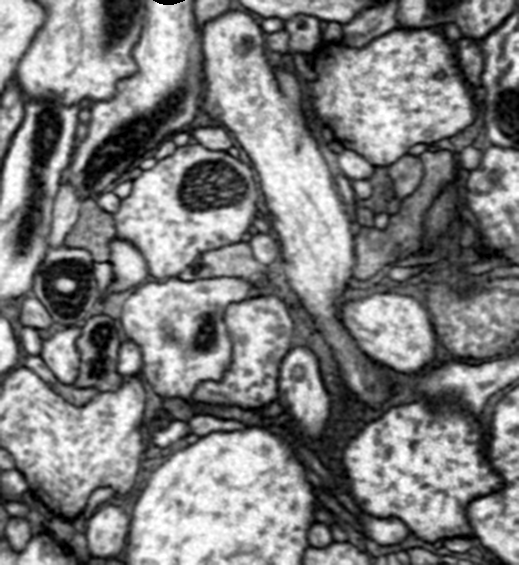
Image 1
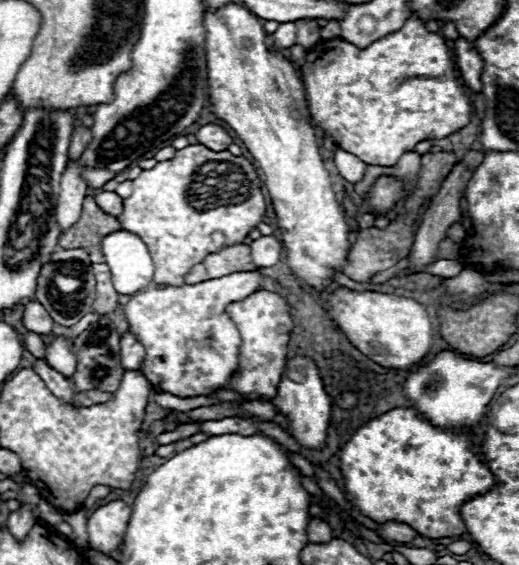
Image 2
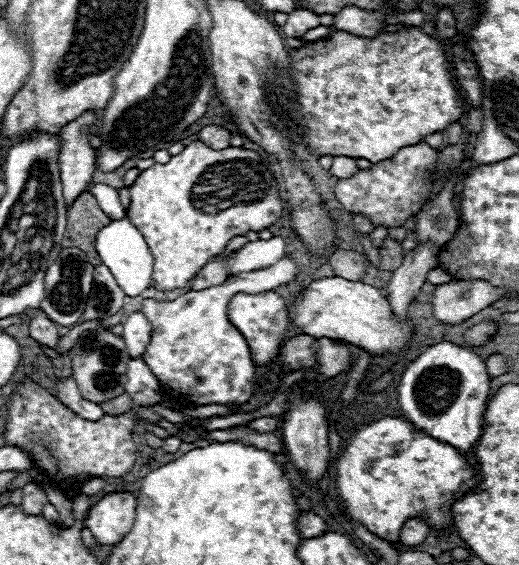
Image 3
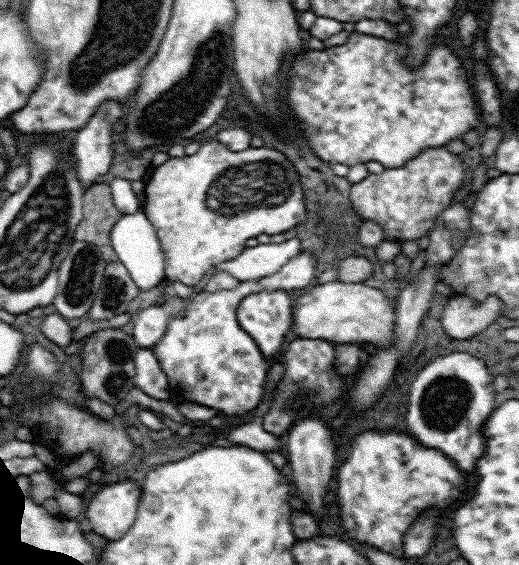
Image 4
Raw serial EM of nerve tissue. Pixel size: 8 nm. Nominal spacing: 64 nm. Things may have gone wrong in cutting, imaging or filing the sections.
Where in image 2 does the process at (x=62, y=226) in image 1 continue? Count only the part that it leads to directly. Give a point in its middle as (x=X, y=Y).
(x=68, y=207)

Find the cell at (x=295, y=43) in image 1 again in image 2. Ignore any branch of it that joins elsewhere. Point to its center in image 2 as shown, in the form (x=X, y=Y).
(x=309, y=30)

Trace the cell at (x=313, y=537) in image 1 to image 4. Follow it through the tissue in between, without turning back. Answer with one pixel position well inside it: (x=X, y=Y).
(x=304, y=527)

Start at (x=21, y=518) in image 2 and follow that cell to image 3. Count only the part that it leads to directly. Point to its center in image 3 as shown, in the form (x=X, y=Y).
(x=34, y=498)

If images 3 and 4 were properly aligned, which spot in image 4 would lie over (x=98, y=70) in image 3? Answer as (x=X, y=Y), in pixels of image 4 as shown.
(x=120, y=65)

